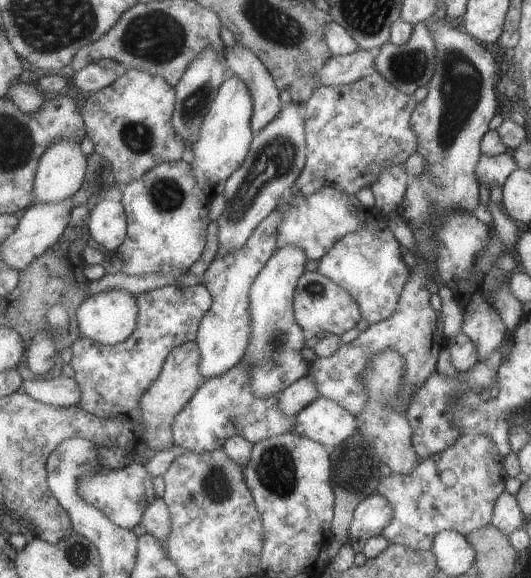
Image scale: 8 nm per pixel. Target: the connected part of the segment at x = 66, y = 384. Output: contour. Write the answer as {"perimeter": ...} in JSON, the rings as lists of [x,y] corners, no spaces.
{"perimeter":[[[75,376],[24,381],[22,390],[35,397],[35,400],[58,407],[79,405],[82,401],[81,385],[77,382]]]}

